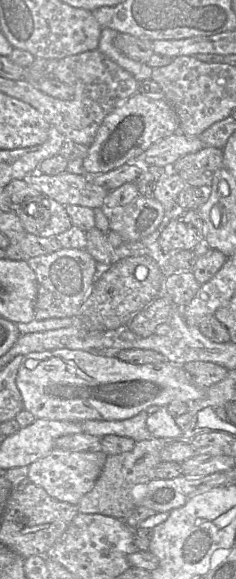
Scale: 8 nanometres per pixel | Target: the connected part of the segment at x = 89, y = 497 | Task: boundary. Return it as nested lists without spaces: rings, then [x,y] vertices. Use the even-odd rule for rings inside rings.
[[[151,437],[136,442],[129,452],[108,455],[93,489],[85,494],[77,504],[78,512],[102,514],[124,520],[136,507],[132,498],[132,489],[138,484],[146,484],[154,479],[154,470],[161,463],[161,450],[170,441],[174,440]]]

